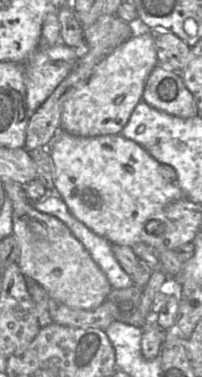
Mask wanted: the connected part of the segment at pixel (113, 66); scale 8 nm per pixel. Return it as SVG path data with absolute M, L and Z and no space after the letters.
M138 29L133 36L106 56L87 79L75 85L64 103L61 129L80 137L120 134L135 107L142 101L147 79L158 64L152 32Z

